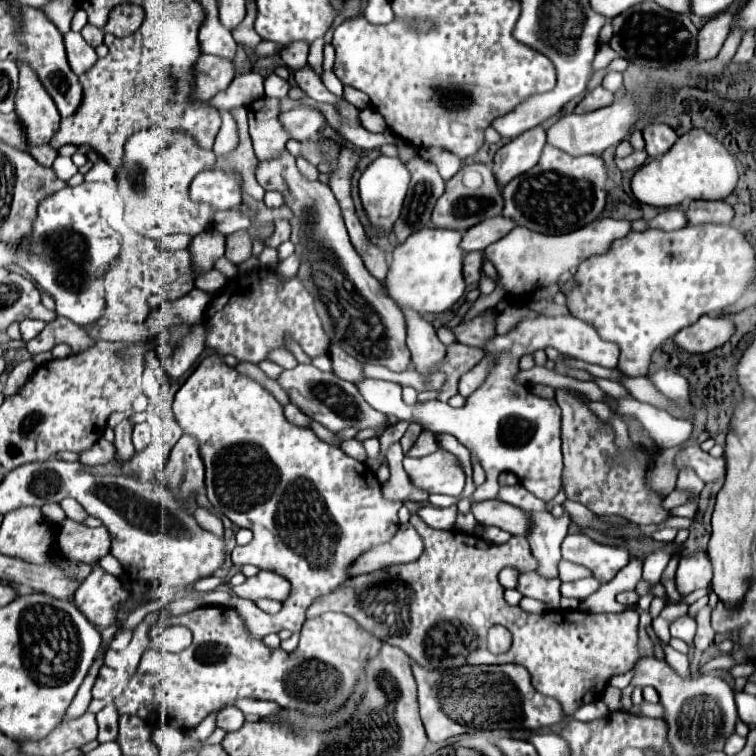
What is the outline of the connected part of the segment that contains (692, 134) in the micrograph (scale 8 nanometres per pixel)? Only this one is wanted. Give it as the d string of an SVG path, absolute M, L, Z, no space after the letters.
M693 128L683 134L663 158L651 160L639 168L631 180L631 190L643 204L669 208L691 200L723 200L735 190L737 182L739 172L735 156L715 136Z

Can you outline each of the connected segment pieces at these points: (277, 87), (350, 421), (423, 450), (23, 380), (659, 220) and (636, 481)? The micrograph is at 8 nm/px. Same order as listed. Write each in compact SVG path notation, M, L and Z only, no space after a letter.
M271 74L265 80L265 96L267 98L283 98L283 96L287 96L289 88L291 88L289 82L283 80L283 78L279 78L277 74Z
M297 364L297 368L293 370L283 370L277 382L289 394L289 400L303 414L307 414L309 418L313 418L315 422L323 424L325 428L333 432L339 432L349 426L357 430L377 428L379 432L387 428L387 416L381 412L375 412L367 402L363 402L363 396L359 394L359 390L355 390L355 384L333 376L333 372L321 372L311 364Z
M423 430L421 436L417 438L417 442L413 444L413 448L407 452L407 456L427 456L431 452L435 452L439 446L435 442L435 434L429 430Z
M33 360L17 364L13 368L13 372L9 374L9 380L5 382L5 398L15 396L29 382L29 378L35 374L35 370L37 370L37 364Z
M669 208L669 210L663 210L659 212L655 218L651 220L635 220L633 222L633 230L647 230L647 228L657 228L657 230L665 230L665 232L671 232L671 230L679 230L687 226L687 216L685 212L681 212L679 208Z
M557 388L557 404L563 410L561 420L561 438L563 438L563 486L569 500L581 502L591 512L613 512L627 518L633 524L659 524L669 518L669 512L661 510L661 496L645 488L645 472L637 462L627 456L625 468L611 468L607 462L615 454L613 430L609 424L599 426L597 416L577 400L565 388Z

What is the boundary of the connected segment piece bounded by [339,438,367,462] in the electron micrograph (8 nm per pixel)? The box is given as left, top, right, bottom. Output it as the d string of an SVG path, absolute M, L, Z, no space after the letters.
M353 438L353 440L343 442L339 448L341 448L341 450L343 450L347 456L350 456L361 462L365 462L367 459L365 448L363 448L363 442L359 442L359 440L355 440L355 438Z

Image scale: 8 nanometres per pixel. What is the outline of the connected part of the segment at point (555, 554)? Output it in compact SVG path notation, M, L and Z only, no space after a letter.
M531 512L533 526L529 532L529 544L531 552L539 562L537 572L543 578L557 578L559 570L557 564L561 560L561 542L567 536L567 528L571 524L571 518L567 512L563 512L560 518L555 518L550 512Z

